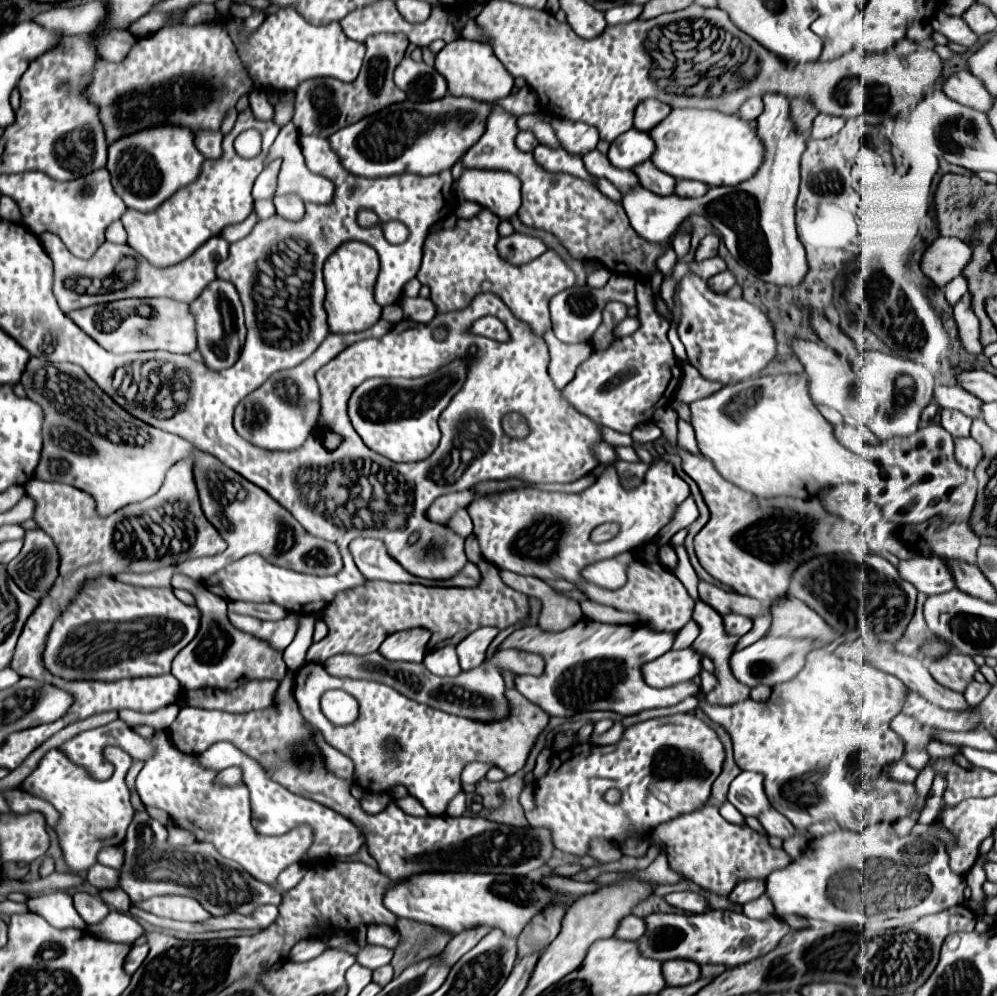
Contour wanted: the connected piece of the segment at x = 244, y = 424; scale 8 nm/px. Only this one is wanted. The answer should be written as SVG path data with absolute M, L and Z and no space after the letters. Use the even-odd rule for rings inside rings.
M378 320L374 326L370 326L368 330L362 330L362 332L330 334L308 360L304 360L302 364L298 364L290 370L270 376L270 380L266 380L258 390L254 390L236 408L236 414L234 414L236 432L244 440L248 440L254 446L260 446L264 450L290 452L290 450L300 448L304 444L304 440L320 426L320 388L314 380L314 374L324 364L328 364L334 356L338 356L348 344L354 344L358 340L364 340L370 336L384 336L390 328L392 328L390 322Z

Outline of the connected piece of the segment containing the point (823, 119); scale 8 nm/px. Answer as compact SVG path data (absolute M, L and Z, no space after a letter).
M818 114L812 126L812 138L830 138L836 136L842 128L844 128L846 120L838 118L838 116L830 116L830 114Z

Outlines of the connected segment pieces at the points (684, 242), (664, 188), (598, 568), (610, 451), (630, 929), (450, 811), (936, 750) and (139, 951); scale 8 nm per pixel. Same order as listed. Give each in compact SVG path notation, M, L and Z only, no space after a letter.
M678 232L674 236L674 240L672 240L672 248L676 250L678 258L682 258L684 254L688 254L688 250L690 250L690 234L688 232Z
M646 162L646 164L640 164L638 168L634 168L636 176L640 176L640 184L650 190L650 192L656 192L660 196L668 196L668 194L674 194L674 188L676 188L676 178L672 178L670 174L658 170L652 162Z
M631 552L614 556L610 560L596 562L582 570L582 580L606 590L616 590L626 582L626 568L634 560Z
M602 442L596 446L596 458L600 460L600 464L606 464L606 462L616 462L618 456L616 456L616 448Z
M626 916L622 922L620 922L620 928L616 930L614 936L622 938L622 940L638 940L640 936L644 936L646 932L646 924L642 918L638 916Z
M460 790L452 800L450 800L450 804L448 804L448 808L446 808L446 814L448 816L462 816L466 812L466 794L464 794L464 790Z
M932 740L928 746L926 746L926 752L930 754L930 758L936 758L936 756L948 756L948 754L958 754L958 748L956 746L946 746L938 740Z
M142 944L142 946L132 946L132 950L130 950L130 952L128 952L128 956L126 956L124 970L126 970L128 974L134 974L134 972L138 970L138 966L144 962L146 954L148 954L148 944Z

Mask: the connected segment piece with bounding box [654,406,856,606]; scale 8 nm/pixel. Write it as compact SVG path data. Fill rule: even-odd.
M658 408L654 424L662 430L666 442L672 444L682 460L682 470L698 484L704 502L710 510L708 524L696 534L694 550L702 568L722 584L732 586L738 594L748 594L760 602L770 602L788 594L792 572L812 556L848 552L856 536L856 526L830 514L818 498L760 498L730 484L714 464L700 454L684 452L676 440L678 414L668 408Z

